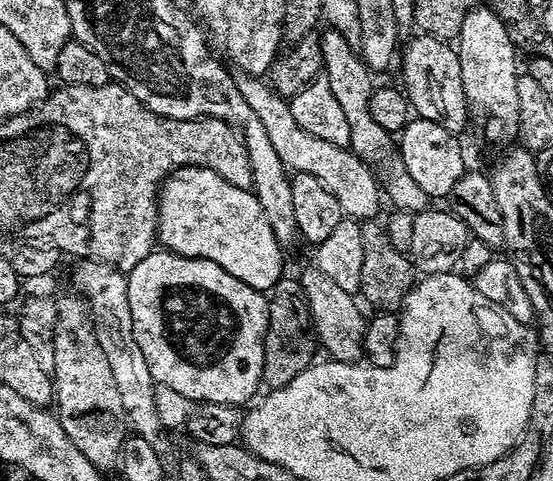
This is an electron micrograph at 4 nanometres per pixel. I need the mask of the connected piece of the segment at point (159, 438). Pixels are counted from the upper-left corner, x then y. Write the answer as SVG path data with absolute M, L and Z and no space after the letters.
M79 260L74 266L72 281L74 288L86 300L95 325L97 339L114 373L114 385L118 385L118 394L122 396L122 409L131 430L154 447L154 451L165 465L171 465L176 455L172 452L172 443L167 439L166 428L158 421L154 409L154 389L150 365L146 365L142 349L139 349L133 333L133 318L130 315L128 297L128 278L123 271L108 266L104 262Z

